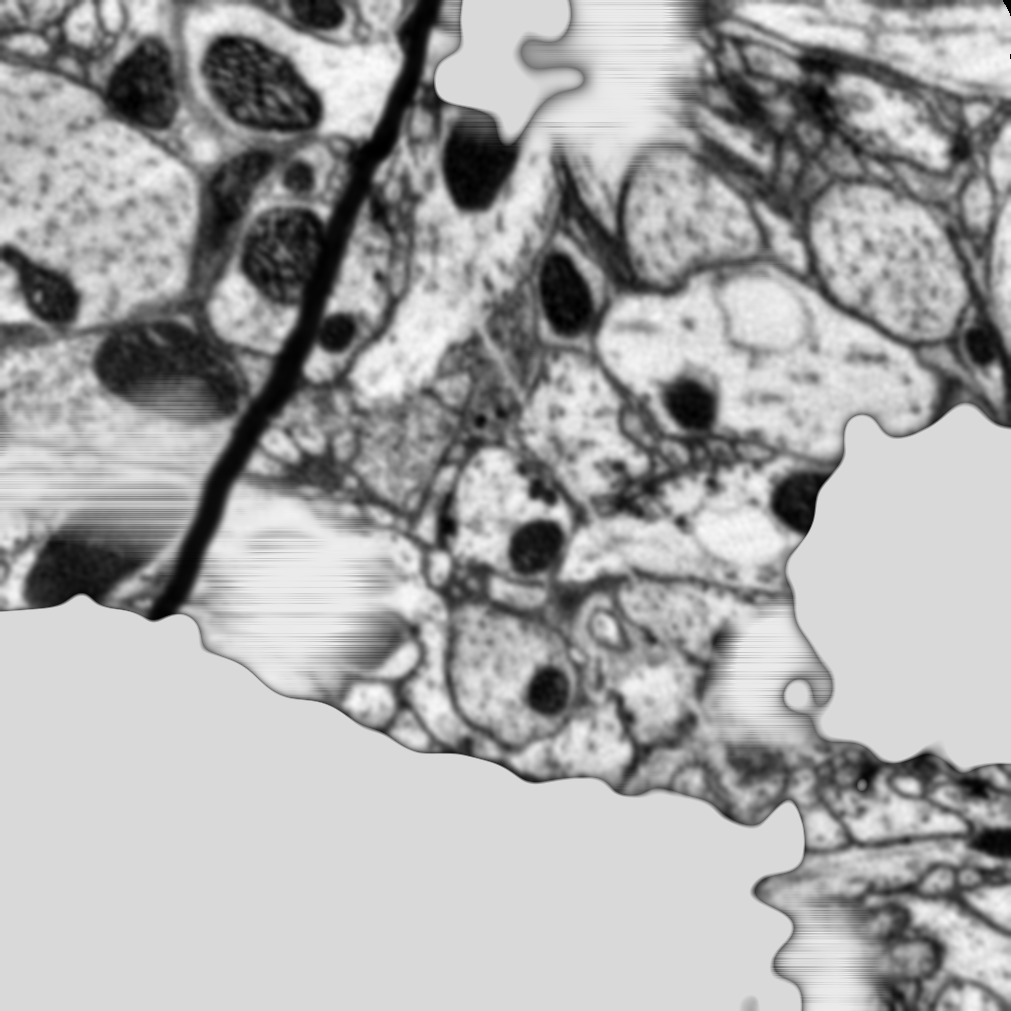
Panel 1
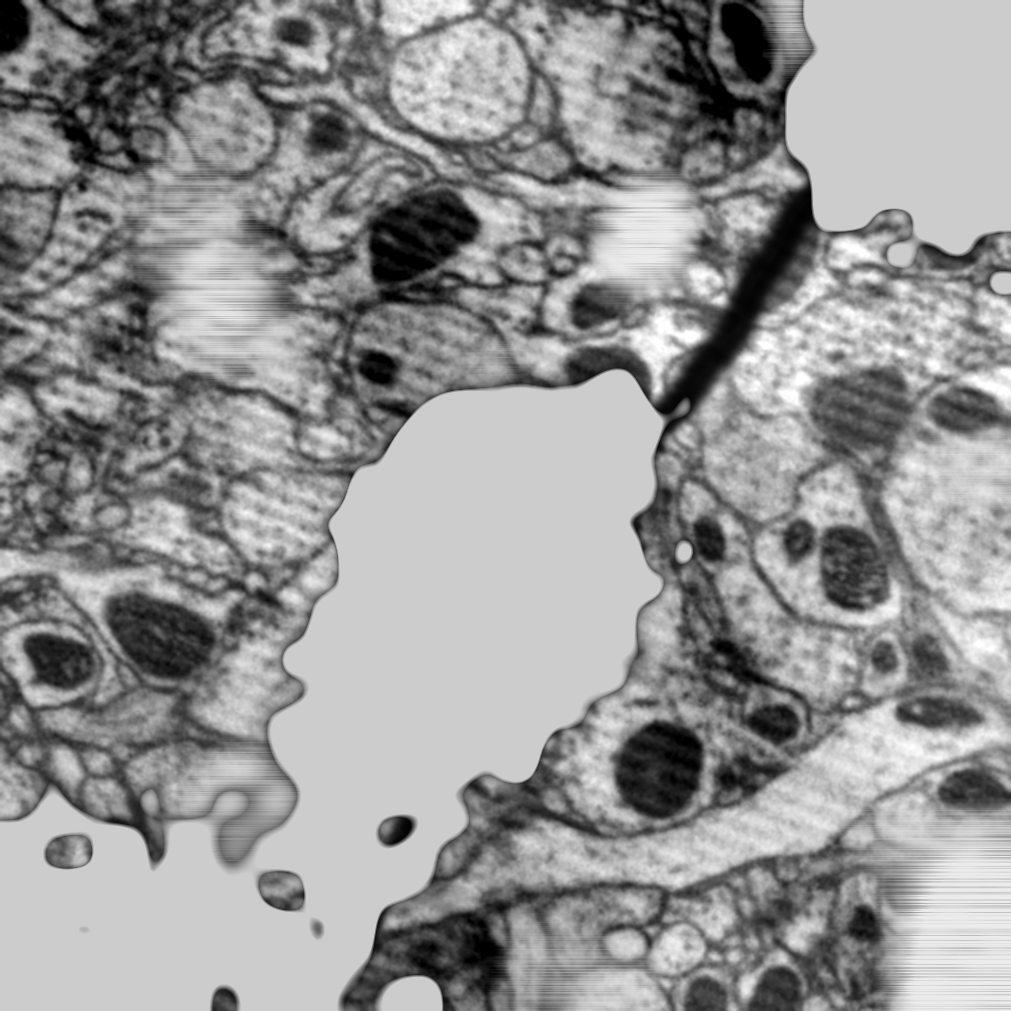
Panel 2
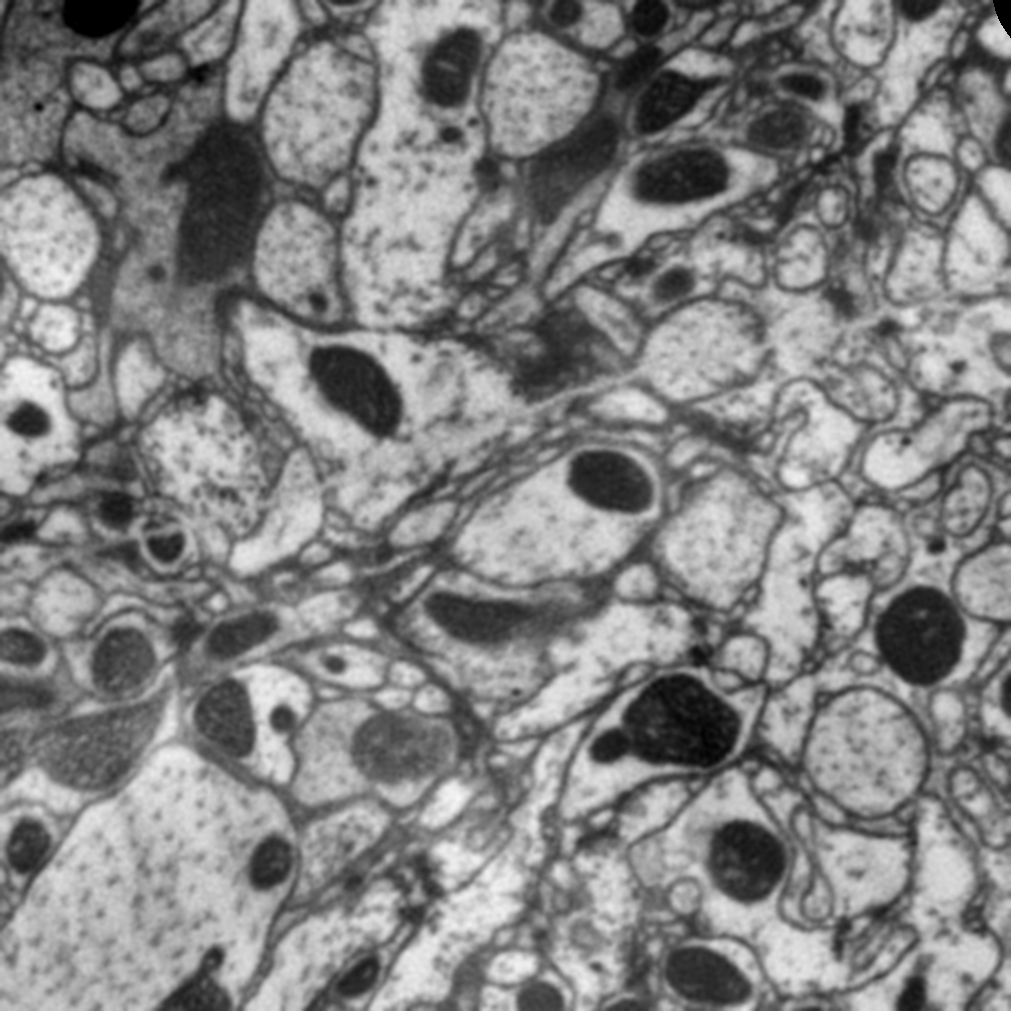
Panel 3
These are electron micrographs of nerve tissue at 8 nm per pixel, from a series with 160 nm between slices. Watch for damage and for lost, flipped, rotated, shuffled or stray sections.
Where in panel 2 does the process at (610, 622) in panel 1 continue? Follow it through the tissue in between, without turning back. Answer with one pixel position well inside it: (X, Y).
(284, 358)

